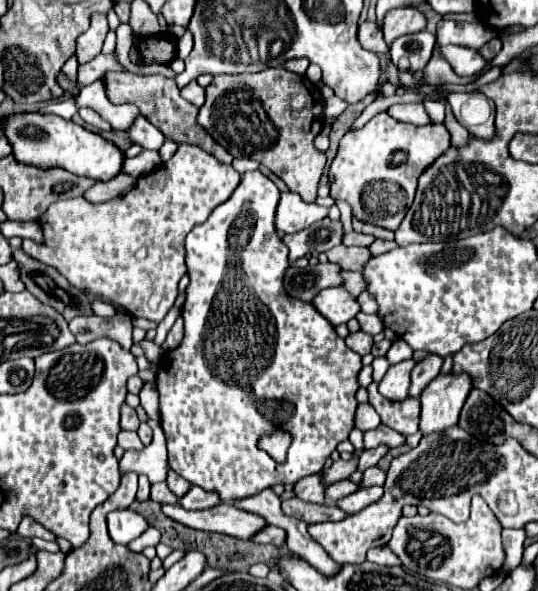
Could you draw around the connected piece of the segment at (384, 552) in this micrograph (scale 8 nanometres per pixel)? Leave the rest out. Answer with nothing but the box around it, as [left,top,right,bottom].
[368,546,400,566]

